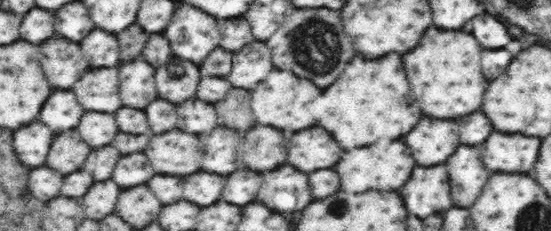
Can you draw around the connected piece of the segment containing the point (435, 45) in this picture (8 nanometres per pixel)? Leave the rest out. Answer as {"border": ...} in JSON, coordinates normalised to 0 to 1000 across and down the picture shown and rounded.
{"border":[[[791,117],[777,126],[759,203],[730,238],[744,377],[762,446],[762,472],[791,515],[824,515],[868,481],[875,455],[875,429],[868,420],[878,394],[871,238],[875,203],[853,143],[806,134]]]}

